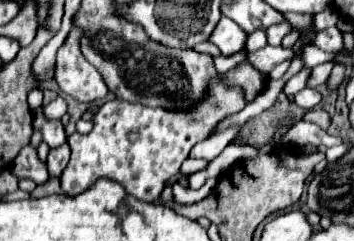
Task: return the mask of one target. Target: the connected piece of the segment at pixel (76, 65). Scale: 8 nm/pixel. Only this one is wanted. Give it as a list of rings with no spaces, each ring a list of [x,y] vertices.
[[[72,23],[72,29],[64,41],[64,45],[56,53],[56,83],[62,93],[78,99],[78,101],[98,101],[108,95],[108,87],[96,68],[80,53],[80,37],[84,29]]]

